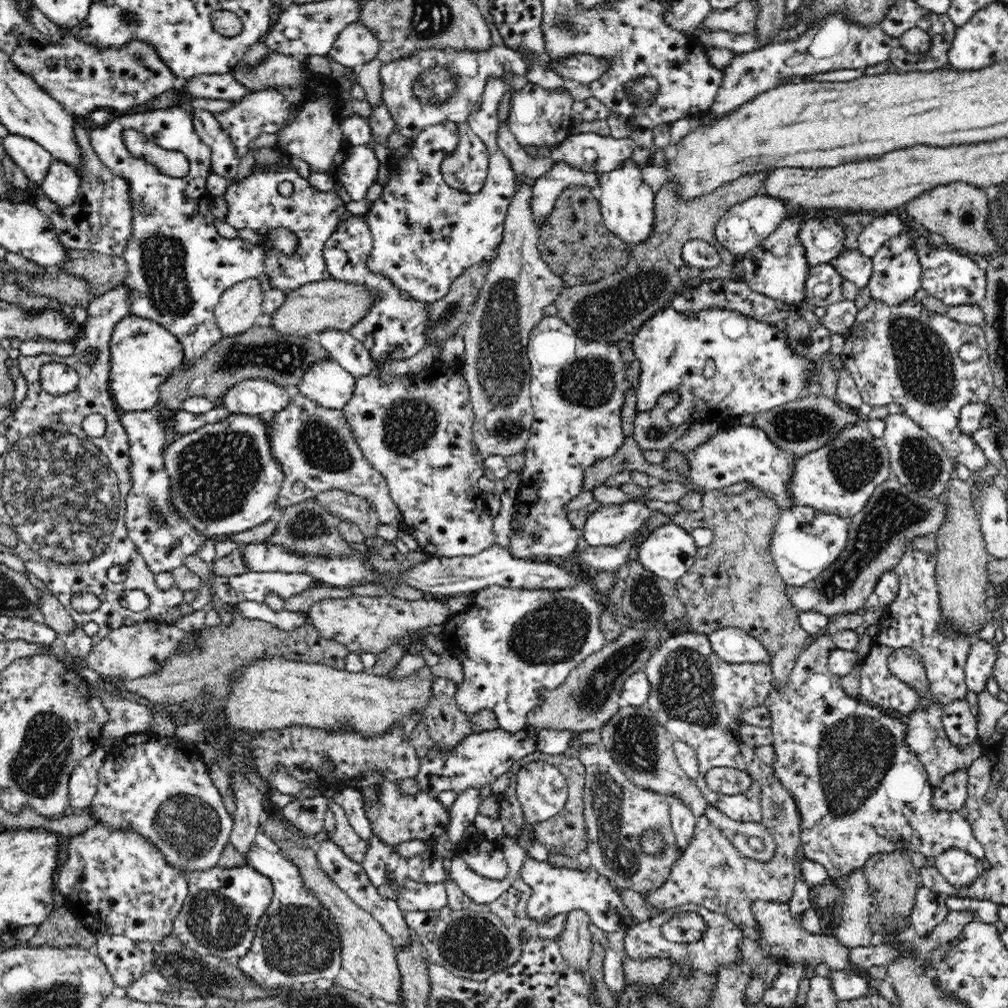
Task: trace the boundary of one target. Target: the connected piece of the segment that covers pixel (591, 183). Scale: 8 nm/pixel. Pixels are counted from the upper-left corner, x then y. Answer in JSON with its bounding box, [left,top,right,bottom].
[531,161,599,226]

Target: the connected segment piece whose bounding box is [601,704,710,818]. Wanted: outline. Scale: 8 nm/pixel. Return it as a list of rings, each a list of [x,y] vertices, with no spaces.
[[[646,704],[639,707],[620,707],[601,730],[601,742],[636,787],[660,793],[668,799],[678,797],[696,818],[701,817],[710,804],[704,793],[680,768],[672,746],[673,740],[674,737],[656,720]]]

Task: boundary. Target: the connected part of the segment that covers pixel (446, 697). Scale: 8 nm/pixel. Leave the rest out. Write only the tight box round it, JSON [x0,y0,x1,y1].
[422,677,495,750]

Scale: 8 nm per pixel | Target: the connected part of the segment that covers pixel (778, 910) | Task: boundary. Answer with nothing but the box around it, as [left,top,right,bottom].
[751,900,878,995]

